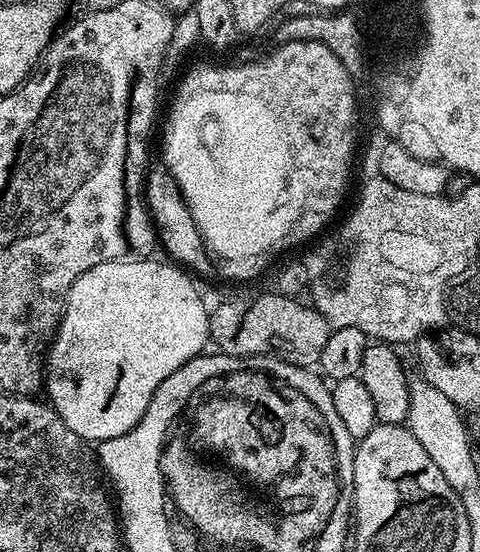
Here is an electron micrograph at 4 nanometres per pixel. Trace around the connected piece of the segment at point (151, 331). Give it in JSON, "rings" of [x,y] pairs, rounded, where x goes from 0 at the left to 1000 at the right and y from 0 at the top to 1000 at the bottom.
{"rings":[[[325,466],[275,471],[277,476],[206,476],[154,509],[133,543],[125,594],[96,645],[96,710],[104,736],[177,799],[254,792],[254,784],[279,777],[296,748],[304,748],[321,705],[329,705],[363,668],[419,641],[438,621],[438,563],[431,554],[425,558],[400,514],[402,500],[356,475],[331,476]]]}

